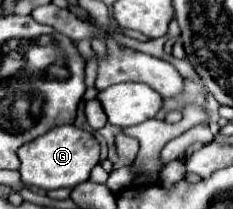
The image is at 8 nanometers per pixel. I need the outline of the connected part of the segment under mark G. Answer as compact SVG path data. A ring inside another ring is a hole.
M58 126L50 132L34 138L18 150L20 158L20 176L26 186L34 186L40 190L58 190L58 188L74 188L76 184L88 180L90 170L100 160L100 146L90 132L84 132L76 126Z

